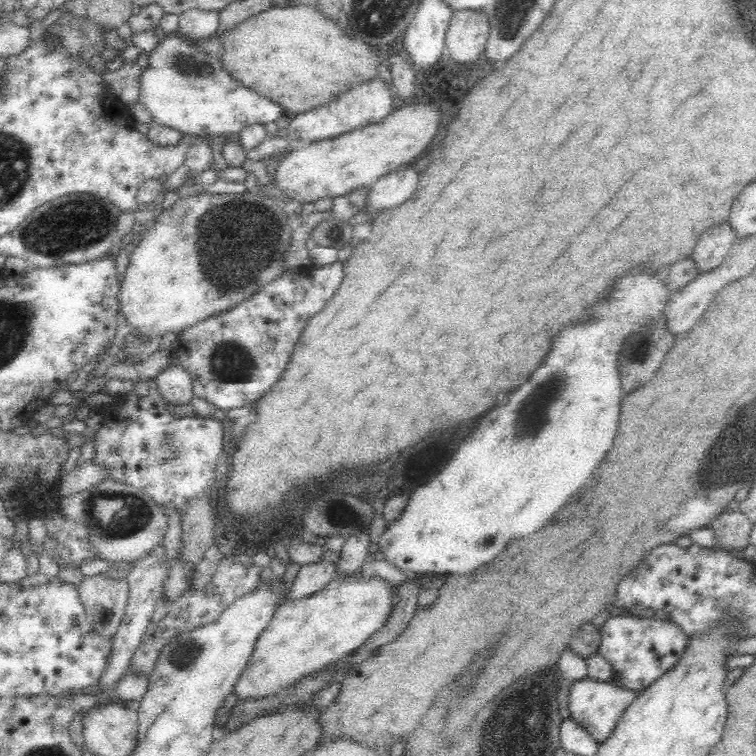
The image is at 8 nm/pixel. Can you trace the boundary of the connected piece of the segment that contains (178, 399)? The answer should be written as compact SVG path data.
M172 365L154 378L159 395L167 403L190 404L194 398L192 375L182 366Z

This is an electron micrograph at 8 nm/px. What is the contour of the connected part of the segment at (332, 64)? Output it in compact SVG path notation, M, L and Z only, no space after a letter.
M274 6L254 16L248 16L246 20L226 30L220 30L217 39L218 64L224 72L242 86L269 98L272 102L280 102L288 116L312 110L330 101L348 86L354 86L359 79L377 74L377 66L382 62L380 56L372 54L372 46L366 46L364 42L346 36L337 22L332 22L322 10L316 10L314 6Z

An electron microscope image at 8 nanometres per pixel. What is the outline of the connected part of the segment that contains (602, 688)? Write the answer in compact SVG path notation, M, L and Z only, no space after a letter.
M590 679L568 682L566 692L568 693L567 698L570 699L569 702L566 702L569 704L570 718L582 725L588 735L596 741L597 746L602 746L601 744L604 744L610 738L622 712L637 696L630 690L619 688L614 681L596 682Z

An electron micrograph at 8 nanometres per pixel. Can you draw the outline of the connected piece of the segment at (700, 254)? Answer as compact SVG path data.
M728 223L707 228L700 236L689 257L699 274L714 272L726 258L734 242Z

